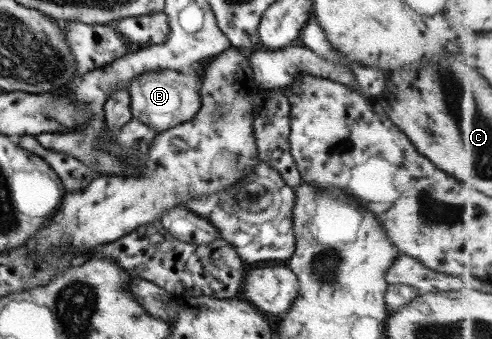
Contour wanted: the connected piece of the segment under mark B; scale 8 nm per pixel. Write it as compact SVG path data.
M161 70L143 72L125 87L130 96L129 109L133 118L155 132L191 121L200 110L198 87L202 78L187 71Z

